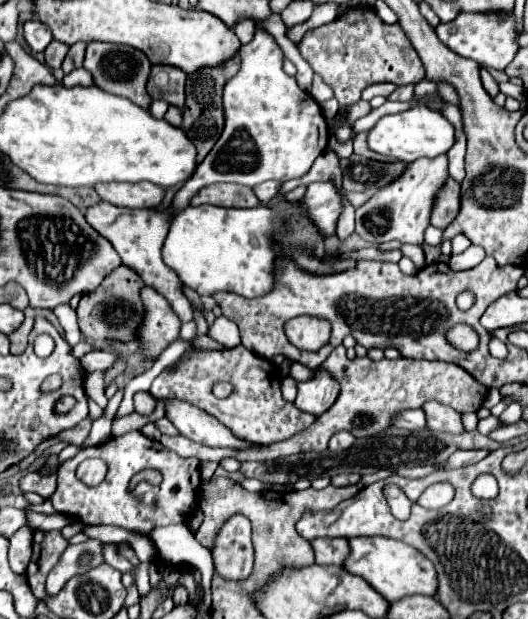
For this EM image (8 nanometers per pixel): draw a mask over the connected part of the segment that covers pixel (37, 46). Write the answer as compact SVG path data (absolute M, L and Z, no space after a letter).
M31 19L23 25L23 35L25 35L25 39L33 51L45 51L45 47L53 39L49 27L45 27L45 23L41 23L37 19Z

